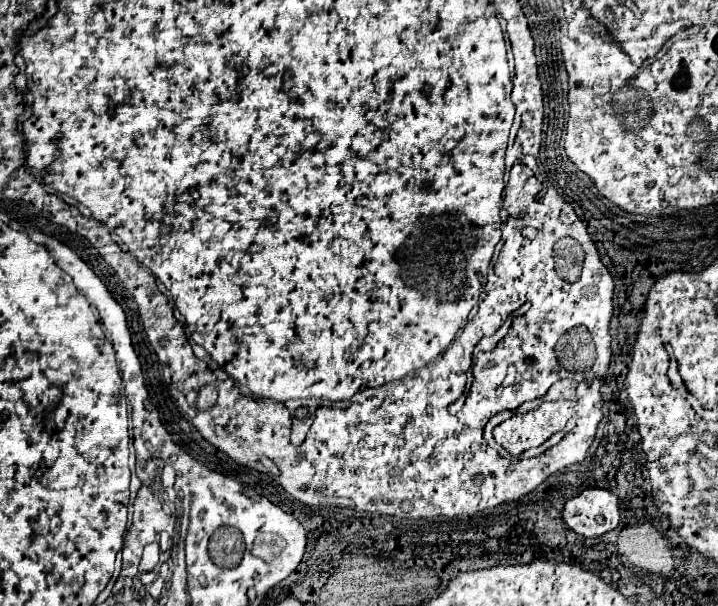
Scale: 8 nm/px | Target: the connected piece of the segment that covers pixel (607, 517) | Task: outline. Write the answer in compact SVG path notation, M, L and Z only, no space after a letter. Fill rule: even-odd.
M584 489L564 505L568 529L582 537L600 537L620 525L620 499L608 489Z

